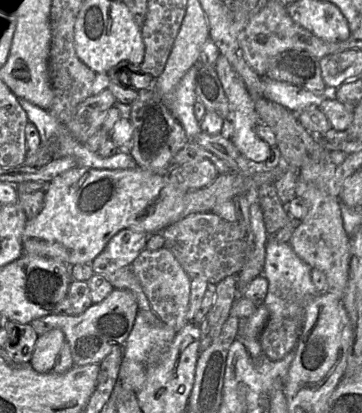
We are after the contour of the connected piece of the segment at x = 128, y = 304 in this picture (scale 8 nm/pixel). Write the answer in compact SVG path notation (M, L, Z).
M122 289L113 291L100 303L92 304L80 315L49 314L30 322L38 336L52 329L60 329L69 343L76 366L100 364L116 345L123 344L129 336L138 312L134 295Z

